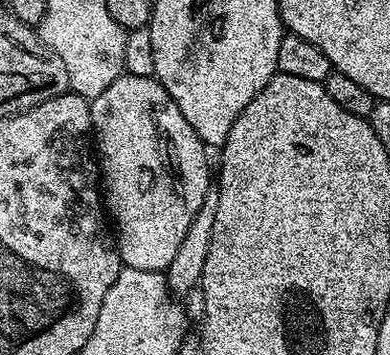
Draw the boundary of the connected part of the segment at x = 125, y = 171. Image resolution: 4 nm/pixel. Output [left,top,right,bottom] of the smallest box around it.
[90,73,210,272]

